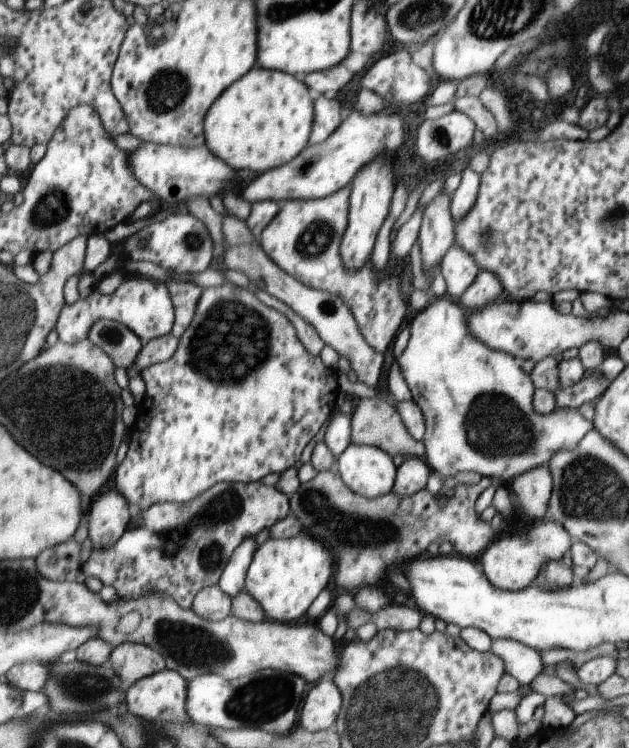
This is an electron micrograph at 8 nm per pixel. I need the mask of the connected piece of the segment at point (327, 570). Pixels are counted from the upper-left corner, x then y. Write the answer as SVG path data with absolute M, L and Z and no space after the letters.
M303 530L295 538L268 538L255 553L253 562L246 578L246 590L256 598L267 613L268 619L273 621L297 622L307 614L311 604L317 600L321 590L327 586L331 578L331 556L321 548L321 542Z

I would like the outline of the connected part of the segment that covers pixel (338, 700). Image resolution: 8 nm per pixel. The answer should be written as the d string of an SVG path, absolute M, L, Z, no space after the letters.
M325 678L310 686L300 711L299 725L319 732L333 727L339 709L343 708L343 696L331 678Z

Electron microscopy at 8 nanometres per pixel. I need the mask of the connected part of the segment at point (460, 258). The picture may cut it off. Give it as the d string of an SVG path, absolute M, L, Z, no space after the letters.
M454 243L441 258L440 267L447 296L451 298L459 298L480 271L475 258Z

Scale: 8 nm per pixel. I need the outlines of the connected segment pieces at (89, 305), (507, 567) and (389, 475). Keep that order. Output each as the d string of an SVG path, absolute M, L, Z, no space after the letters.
M134 276L123 281L117 290L103 295L93 290L87 298L80 298L72 304L65 304L56 324L59 339L75 344L89 338L89 331L99 320L116 320L128 326L146 345L153 339L167 337L176 325L176 306L171 292L165 284L145 276Z
M549 518L535 521L531 528L525 528L518 533L506 534L504 538L499 538L487 546L481 554L481 568L485 572L485 578L501 590L516 591L527 588L544 567L551 565L552 562L559 562L563 554L569 550L569 535L561 523L553 522Z
M350 444L337 458L337 474L342 478L344 485L353 491L353 494L372 499L383 496L395 484L395 466L389 454L380 447L371 445Z

